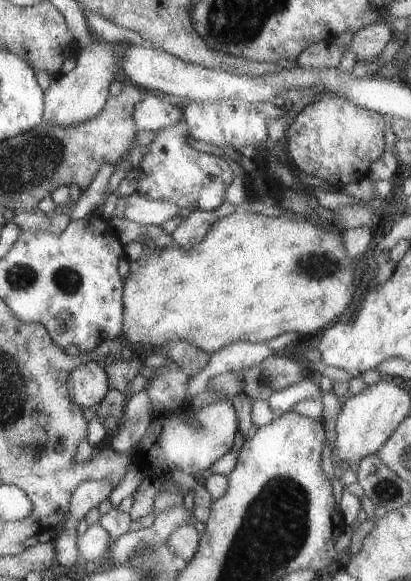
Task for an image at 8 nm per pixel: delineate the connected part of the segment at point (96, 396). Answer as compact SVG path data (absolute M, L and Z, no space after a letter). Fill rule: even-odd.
M83 362L71 370L66 382L69 400L81 410L94 408L107 394L108 384L104 368L98 362Z

